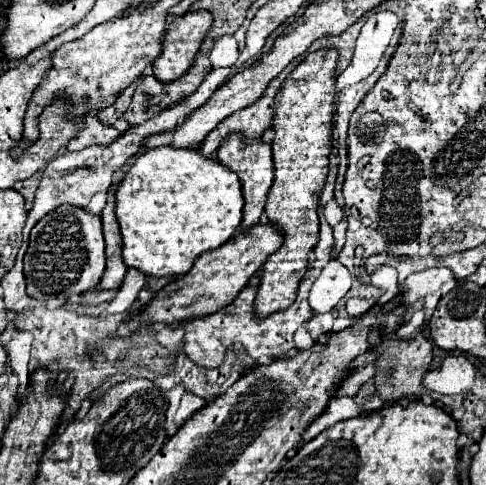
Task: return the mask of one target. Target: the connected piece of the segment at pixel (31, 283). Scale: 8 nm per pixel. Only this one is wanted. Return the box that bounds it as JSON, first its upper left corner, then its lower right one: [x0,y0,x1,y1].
[25,205,105,299]

